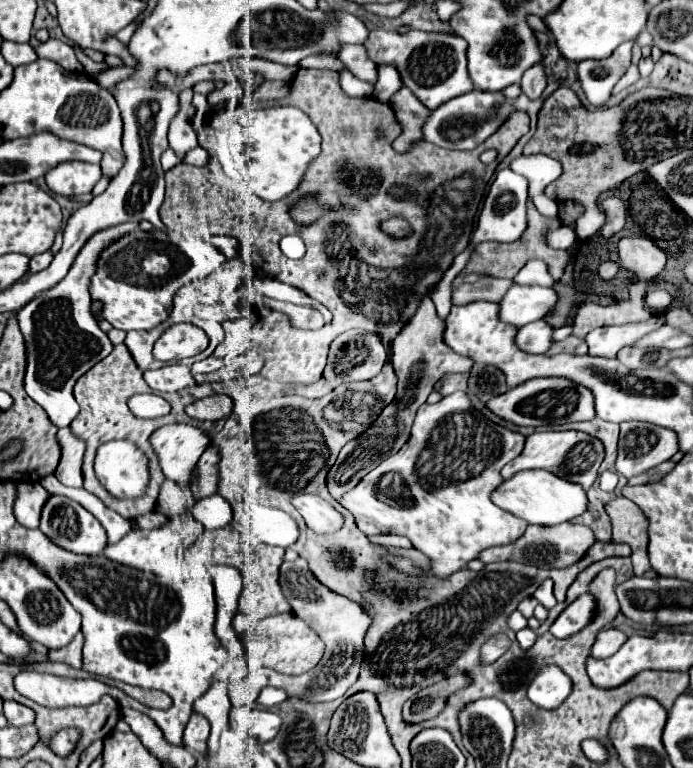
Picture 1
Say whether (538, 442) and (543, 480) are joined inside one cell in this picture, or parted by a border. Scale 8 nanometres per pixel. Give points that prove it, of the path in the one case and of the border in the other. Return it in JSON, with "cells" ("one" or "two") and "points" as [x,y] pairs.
{"cells":"two","points":[[504,480],[510,479],[517,473],[525,472],[526,470],[544,469],[561,476],[567,481],[582,485],[583,489],[587,491]]}

